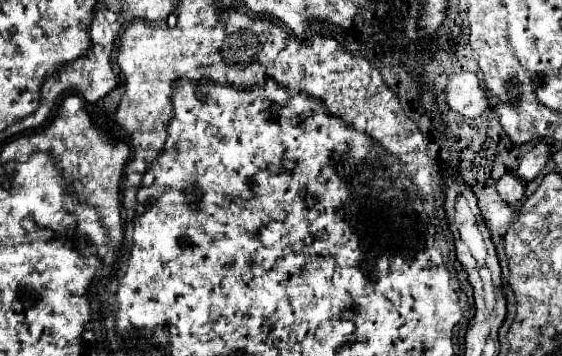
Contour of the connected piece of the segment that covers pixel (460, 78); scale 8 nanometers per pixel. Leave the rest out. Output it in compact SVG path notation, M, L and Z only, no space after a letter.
M473 72L453 74L447 82L445 94L447 94L447 104L465 118L475 118L485 108L489 108L489 98L483 92L479 78Z

